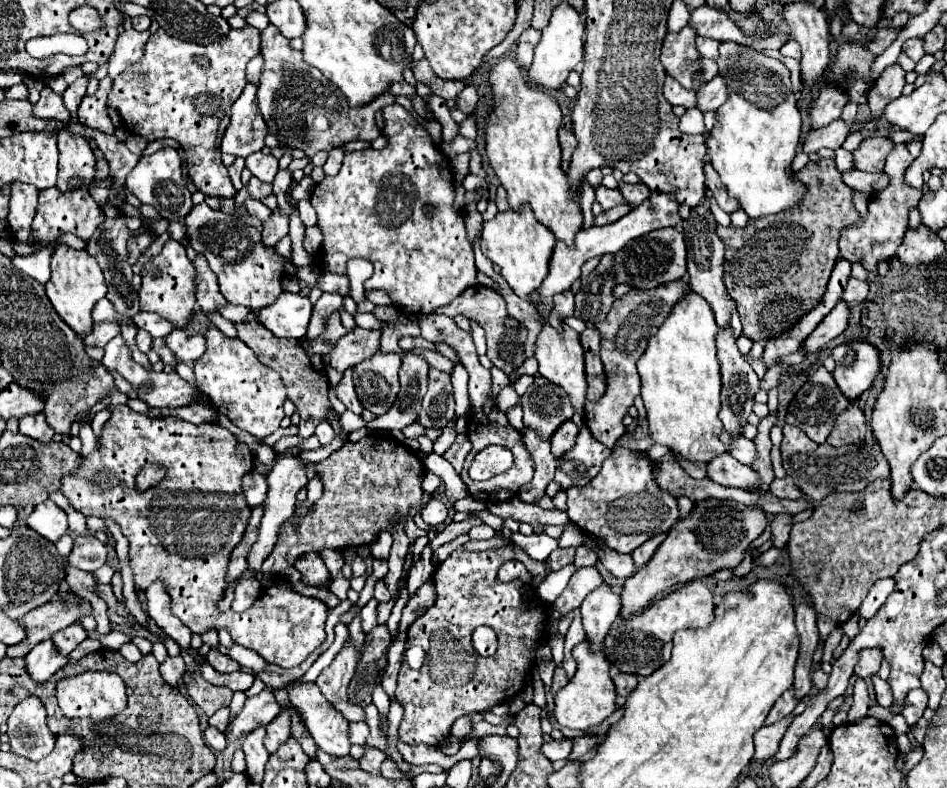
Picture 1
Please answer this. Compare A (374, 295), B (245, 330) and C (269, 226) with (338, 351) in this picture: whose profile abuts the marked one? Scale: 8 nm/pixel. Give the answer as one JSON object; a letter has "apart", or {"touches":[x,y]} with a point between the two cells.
{"A":"apart","B":{"touches":[336,342]},"C":"apart"}

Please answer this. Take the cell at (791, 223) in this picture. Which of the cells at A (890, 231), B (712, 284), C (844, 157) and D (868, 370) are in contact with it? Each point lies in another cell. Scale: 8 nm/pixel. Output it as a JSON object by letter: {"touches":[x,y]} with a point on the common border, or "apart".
{"A":{"touches":[840,235]},"B":{"touches":[722,267]},"C":{"touches":[836,167]},"D":"apart"}

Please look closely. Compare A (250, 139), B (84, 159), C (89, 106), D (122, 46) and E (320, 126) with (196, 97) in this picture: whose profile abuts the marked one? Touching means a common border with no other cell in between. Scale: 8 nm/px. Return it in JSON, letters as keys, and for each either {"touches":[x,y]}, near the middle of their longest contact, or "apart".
{"A":{"touches":[229,118]},"B":"apart","C":{"touches":[108,93]},"D":{"touches":[137,60]},"E":{"touches":[259,42]}}

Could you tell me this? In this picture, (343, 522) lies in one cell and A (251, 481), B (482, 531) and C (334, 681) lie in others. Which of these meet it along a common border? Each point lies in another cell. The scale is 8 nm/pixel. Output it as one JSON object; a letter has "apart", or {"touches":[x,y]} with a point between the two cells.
{"A":"apart","B":"apart","C":"apart"}

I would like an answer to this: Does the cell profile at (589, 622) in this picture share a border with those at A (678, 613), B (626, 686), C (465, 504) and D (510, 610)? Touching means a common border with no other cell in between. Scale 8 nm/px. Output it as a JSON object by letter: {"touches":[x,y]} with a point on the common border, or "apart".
{"A":{"touches":[607,632]},"B":"apart","C":"apart","D":"apart"}

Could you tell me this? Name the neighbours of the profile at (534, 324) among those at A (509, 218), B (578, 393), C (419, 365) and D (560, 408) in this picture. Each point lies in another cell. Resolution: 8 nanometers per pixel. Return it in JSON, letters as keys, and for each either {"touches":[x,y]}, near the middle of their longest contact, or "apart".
{"A":{"touches":[512,289]},"B":{"touches":[536,338]},"C":"apart","D":"apart"}

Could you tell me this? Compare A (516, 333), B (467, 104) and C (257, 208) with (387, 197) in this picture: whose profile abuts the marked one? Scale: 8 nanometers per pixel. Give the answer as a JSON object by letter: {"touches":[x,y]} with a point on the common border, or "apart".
{"A":{"touches":[456,297]},"B":"apart","C":"apart"}

